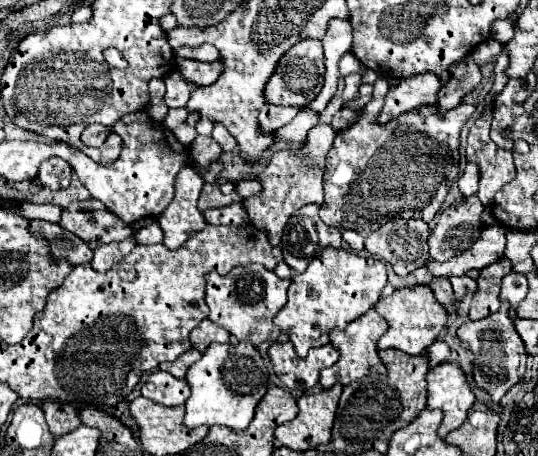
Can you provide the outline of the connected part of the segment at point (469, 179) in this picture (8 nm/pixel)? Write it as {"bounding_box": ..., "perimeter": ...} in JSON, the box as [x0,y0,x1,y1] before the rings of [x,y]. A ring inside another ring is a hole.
{"bounding_box":[459,164,479,196],"perimeter":[[[467,164],[463,176],[459,178],[459,190],[463,192],[463,196],[477,194],[477,184],[479,184],[479,166]]]}

